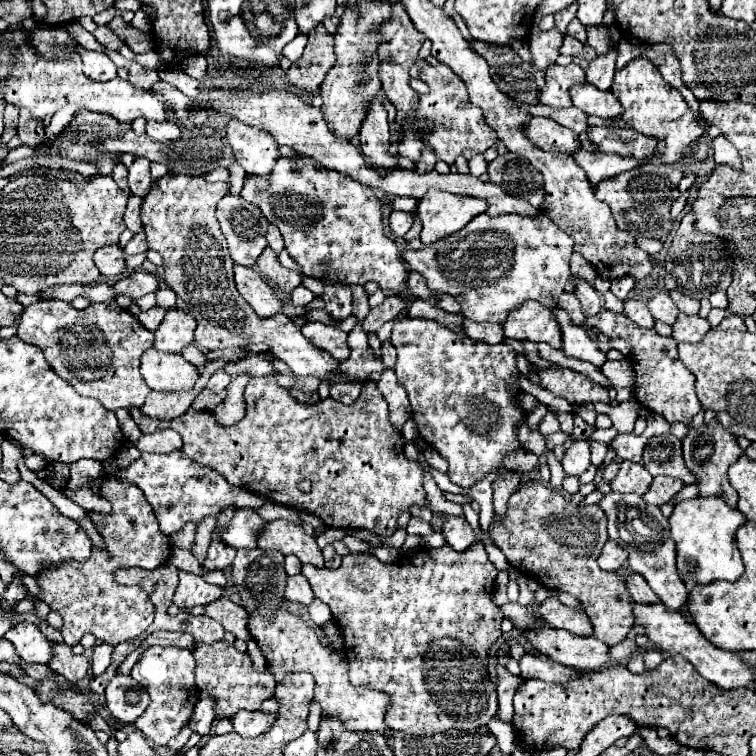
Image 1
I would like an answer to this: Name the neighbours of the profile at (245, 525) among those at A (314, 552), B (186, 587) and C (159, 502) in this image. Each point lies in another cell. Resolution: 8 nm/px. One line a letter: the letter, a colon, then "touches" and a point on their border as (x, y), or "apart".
A: touches (259, 534)
B: apart
C: touches (246, 507)

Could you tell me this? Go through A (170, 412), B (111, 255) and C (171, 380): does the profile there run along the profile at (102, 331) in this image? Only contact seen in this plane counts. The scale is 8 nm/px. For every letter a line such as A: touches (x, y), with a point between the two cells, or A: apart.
A: touches (145, 399)
B: apart
C: touches (139, 369)

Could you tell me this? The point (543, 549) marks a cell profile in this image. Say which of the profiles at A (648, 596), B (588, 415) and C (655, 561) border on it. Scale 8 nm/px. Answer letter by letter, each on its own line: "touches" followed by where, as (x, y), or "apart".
A: touches (628, 591)
B: apart
C: touches (606, 519)

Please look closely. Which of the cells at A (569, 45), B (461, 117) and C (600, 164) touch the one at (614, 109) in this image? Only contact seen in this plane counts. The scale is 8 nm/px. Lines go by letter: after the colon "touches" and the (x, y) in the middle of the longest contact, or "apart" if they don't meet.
A: apart
B: apart
C: apart

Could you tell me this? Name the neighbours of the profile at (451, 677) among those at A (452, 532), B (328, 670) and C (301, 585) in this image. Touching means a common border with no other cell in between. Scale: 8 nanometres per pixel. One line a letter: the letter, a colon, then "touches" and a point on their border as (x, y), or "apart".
A: touches (460, 550)
B: touches (371, 689)
C: touches (309, 585)

